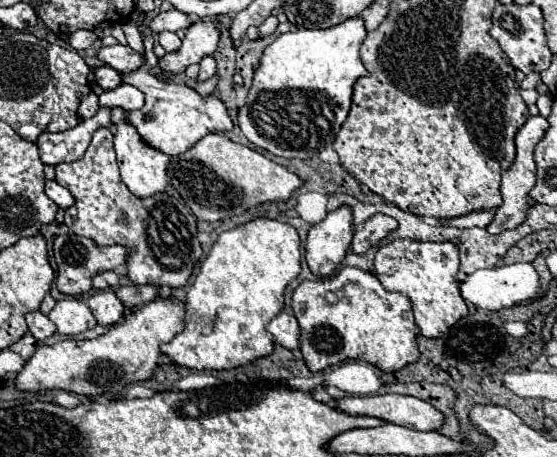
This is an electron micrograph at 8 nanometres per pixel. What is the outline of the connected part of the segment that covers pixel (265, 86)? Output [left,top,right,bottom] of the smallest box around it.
[238,16,368,160]

